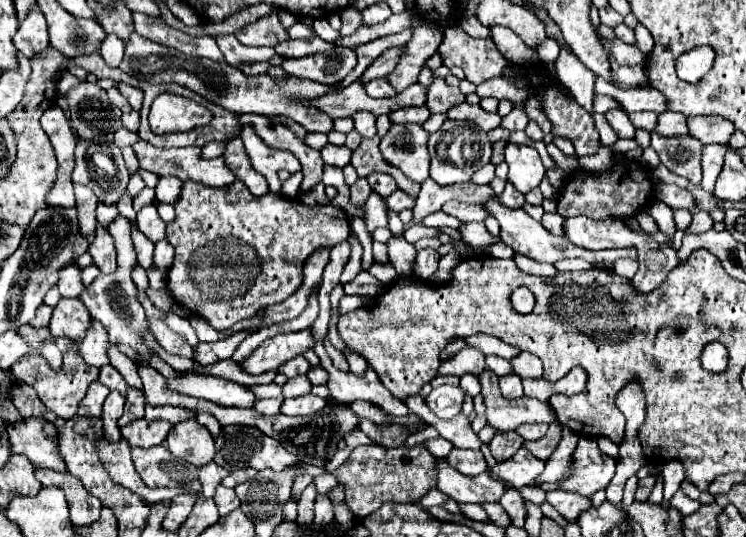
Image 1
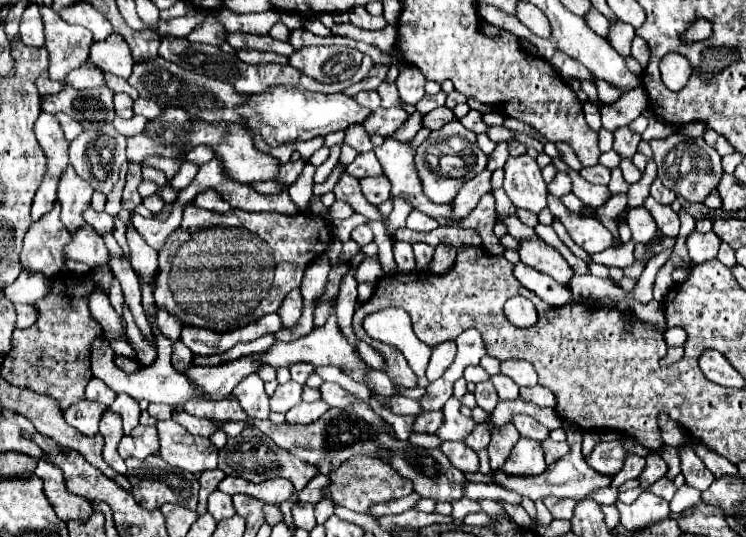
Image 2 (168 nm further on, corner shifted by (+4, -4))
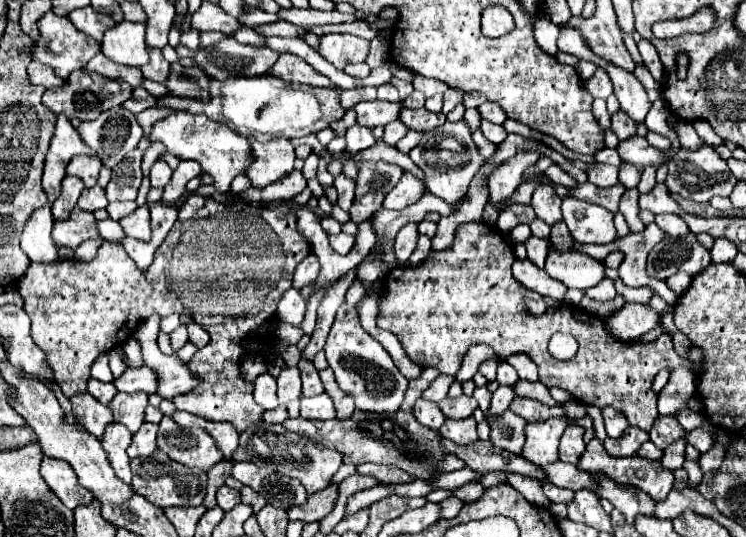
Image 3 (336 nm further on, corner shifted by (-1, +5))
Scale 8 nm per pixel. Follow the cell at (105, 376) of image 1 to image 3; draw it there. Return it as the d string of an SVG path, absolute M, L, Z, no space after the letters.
M90 379L90 381L88 381L88 393L90 393L94 399L98 399L100 403L108 405L118 391L116 391L114 383L102 383L102 381Z

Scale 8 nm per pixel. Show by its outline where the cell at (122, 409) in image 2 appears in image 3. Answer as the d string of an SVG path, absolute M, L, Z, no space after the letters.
M116 393L114 401L110 403L114 423L126 425L130 433L136 433L144 423L144 409L148 405L146 393Z

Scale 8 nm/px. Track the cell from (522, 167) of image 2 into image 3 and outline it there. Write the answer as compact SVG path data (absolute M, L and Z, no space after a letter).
M542 185L532 195L532 207L536 211L536 217L546 221L550 227L558 221L562 221L562 199L554 193L550 185Z

